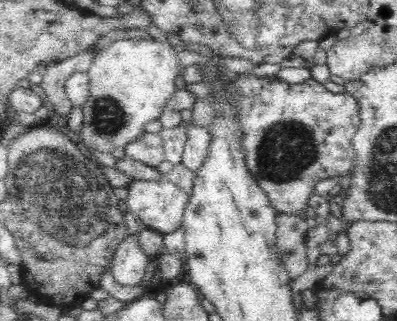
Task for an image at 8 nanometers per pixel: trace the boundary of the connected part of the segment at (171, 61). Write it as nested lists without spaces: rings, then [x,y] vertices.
[[[120,40],[94,60],[89,77],[88,100],[82,104],[82,123],[77,131],[82,146],[90,152],[112,154],[140,140],[146,126],[158,120],[176,93],[176,78],[182,70],[176,50],[155,40]]]

